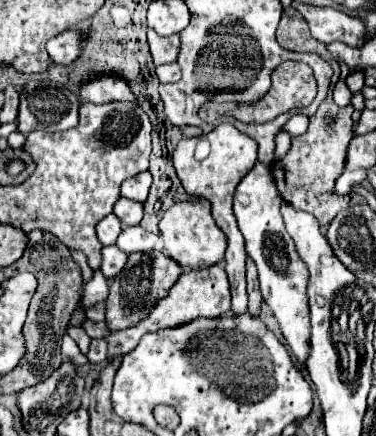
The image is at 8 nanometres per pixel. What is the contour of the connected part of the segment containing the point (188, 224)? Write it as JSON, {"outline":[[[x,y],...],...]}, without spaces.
{"outline":[[[204,198],[178,202],[172,208],[168,208],[160,220],[160,232],[162,232],[164,248],[168,256],[174,258],[182,268],[190,268],[190,270],[210,268],[224,258],[226,238],[224,238],[224,232],[216,226],[212,218],[210,202]]]}

